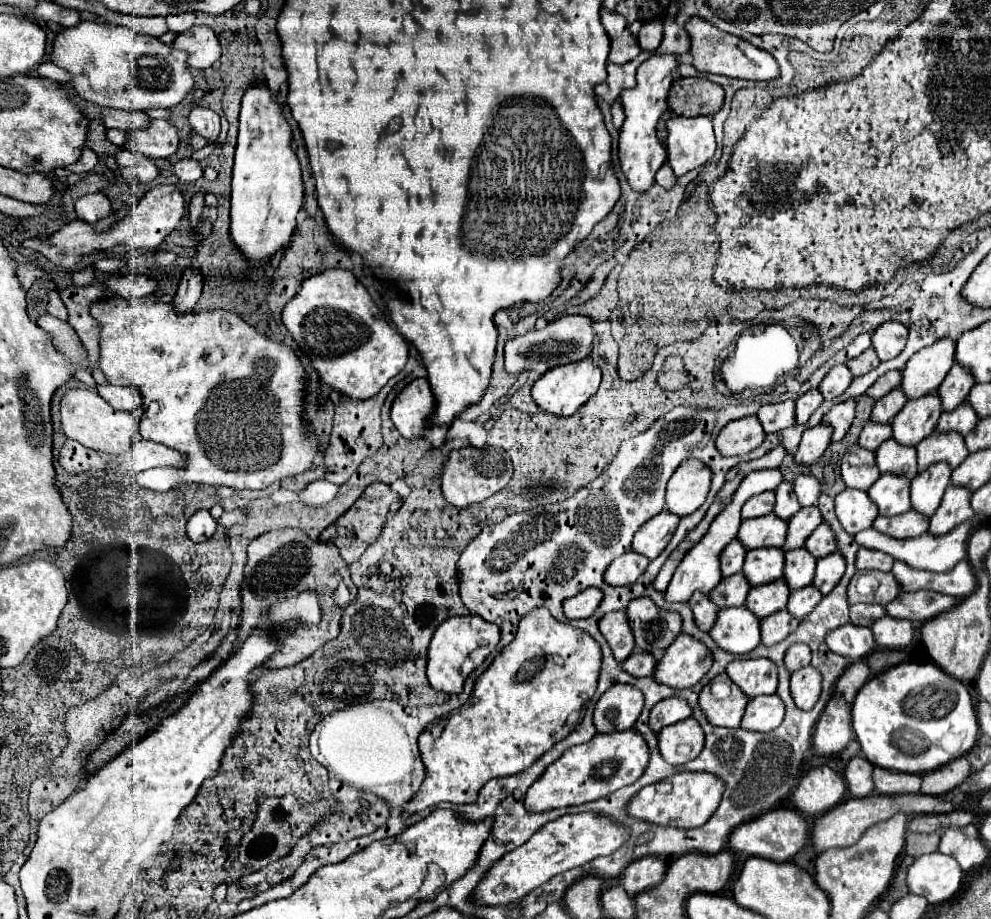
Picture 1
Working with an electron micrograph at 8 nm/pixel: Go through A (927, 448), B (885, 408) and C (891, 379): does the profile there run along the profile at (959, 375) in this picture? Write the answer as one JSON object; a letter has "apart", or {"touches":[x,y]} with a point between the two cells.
{"A":"apart","B":"apart","C":"apart"}

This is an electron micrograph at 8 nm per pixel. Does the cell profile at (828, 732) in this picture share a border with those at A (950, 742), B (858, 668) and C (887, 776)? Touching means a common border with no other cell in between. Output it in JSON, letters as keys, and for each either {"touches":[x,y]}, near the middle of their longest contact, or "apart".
{"A":{"touches":[851,722]},"B":{"touches":[843,697]},"C":"apart"}

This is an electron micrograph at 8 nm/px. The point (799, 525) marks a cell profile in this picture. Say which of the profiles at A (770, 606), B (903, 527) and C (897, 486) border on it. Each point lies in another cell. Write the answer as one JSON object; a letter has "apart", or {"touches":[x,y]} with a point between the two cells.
{"A":"apart","B":"apart","C":"apart"}

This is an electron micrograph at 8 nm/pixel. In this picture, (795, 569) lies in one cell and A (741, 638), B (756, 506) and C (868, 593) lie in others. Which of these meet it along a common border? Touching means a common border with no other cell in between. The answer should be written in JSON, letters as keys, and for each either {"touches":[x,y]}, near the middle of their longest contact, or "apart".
{"A":"apart","B":"apart","C":"apart"}

